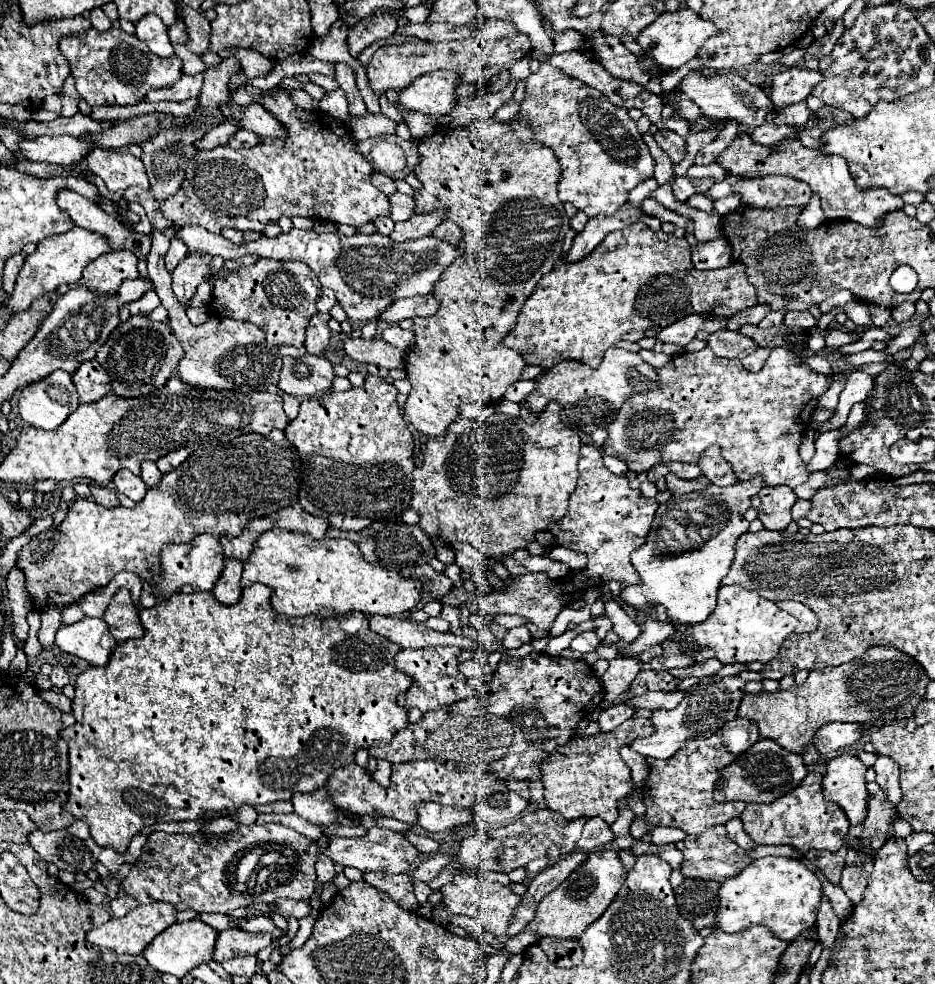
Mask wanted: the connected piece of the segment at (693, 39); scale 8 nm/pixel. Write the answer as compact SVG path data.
M680 7L676 13L662 13L652 25L648 25L648 29L644 29L636 41L638 45L650 53L654 57L654 61L658 65L662 65L664 69L678 69L684 63L688 63L690 59L694 59L698 55L698 49L708 41L708 37L718 35L716 25L712 25L710 21L704 21L702 17L698 17L698 13L694 13L688 7Z

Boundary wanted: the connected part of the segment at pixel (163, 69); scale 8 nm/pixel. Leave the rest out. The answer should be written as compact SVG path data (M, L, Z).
M90 29L90 31L78 33L78 35L64 37L60 41L60 51L70 61L72 75L76 77L76 89L88 105L132 105L132 103L138 103L148 91L160 89L160 87L170 87L182 77L180 57L176 57L176 55L172 55L168 59L156 57L150 53L150 49L144 45L144 41L140 41L136 35L124 33L122 29L108 29L104 33Z

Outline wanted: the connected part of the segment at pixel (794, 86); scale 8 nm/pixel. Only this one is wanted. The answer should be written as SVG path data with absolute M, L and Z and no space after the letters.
M790 67L778 73L770 87L770 99L776 105L776 113L788 105L804 101L820 81L822 75L818 71L808 71L804 67Z

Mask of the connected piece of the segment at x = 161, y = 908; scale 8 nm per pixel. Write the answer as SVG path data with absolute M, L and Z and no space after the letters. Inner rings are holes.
M148 903L148 905L138 905L136 909L132 909L126 917L116 919L112 917L108 923L92 929L86 933L86 941L90 941L92 945L98 947L106 947L112 949L116 953L128 953L128 955L142 955L142 951L148 947L148 943L152 943L152 939L156 935L160 935L166 927L170 927L176 921L176 909L170 903Z

